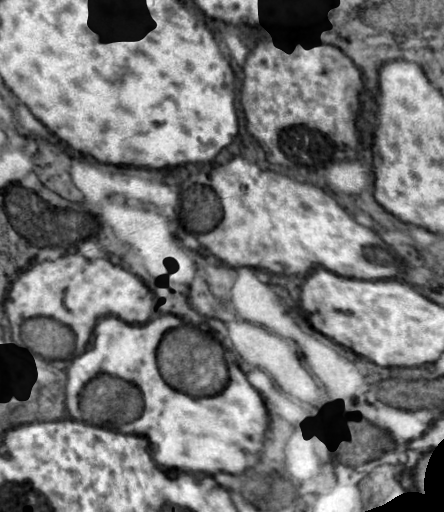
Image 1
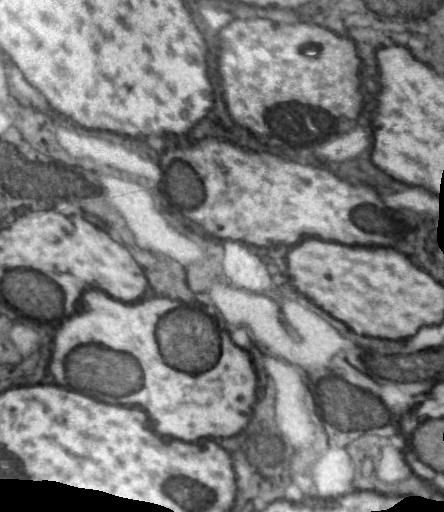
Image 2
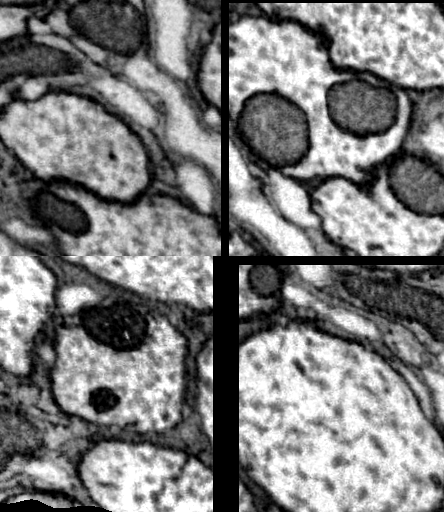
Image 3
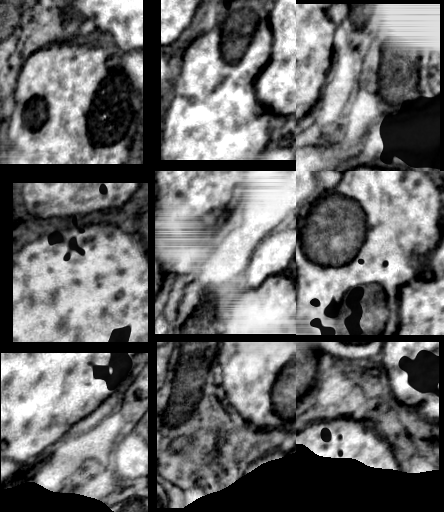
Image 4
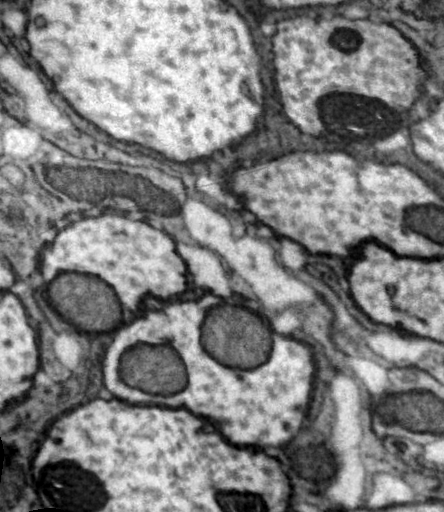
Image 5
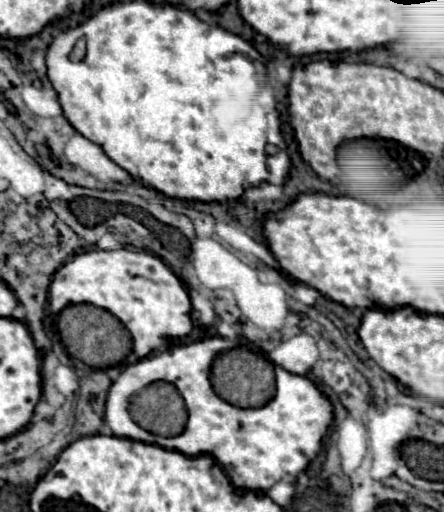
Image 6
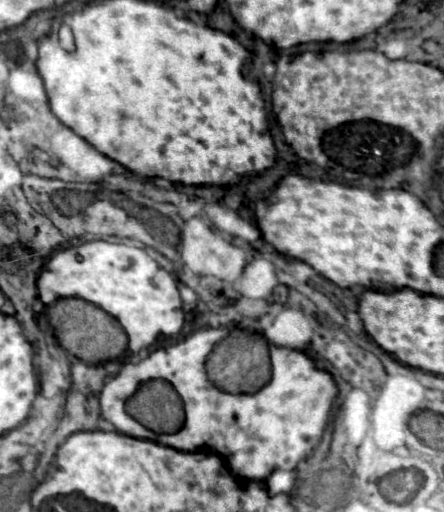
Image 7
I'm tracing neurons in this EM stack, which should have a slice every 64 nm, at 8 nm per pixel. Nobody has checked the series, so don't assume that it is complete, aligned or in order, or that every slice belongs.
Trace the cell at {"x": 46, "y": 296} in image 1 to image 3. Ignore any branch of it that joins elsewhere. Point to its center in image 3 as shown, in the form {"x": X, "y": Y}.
{"x": 367, "y": 218}

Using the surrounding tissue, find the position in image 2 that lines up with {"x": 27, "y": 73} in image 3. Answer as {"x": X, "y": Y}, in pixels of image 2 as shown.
{"x": 435, "y": 354}

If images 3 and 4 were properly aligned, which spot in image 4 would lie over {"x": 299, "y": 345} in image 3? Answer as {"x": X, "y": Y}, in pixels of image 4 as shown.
{"x": 137, "y": 299}

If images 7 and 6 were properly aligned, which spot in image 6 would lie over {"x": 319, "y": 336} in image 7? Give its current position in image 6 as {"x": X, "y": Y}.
{"x": 326, "y": 361}

